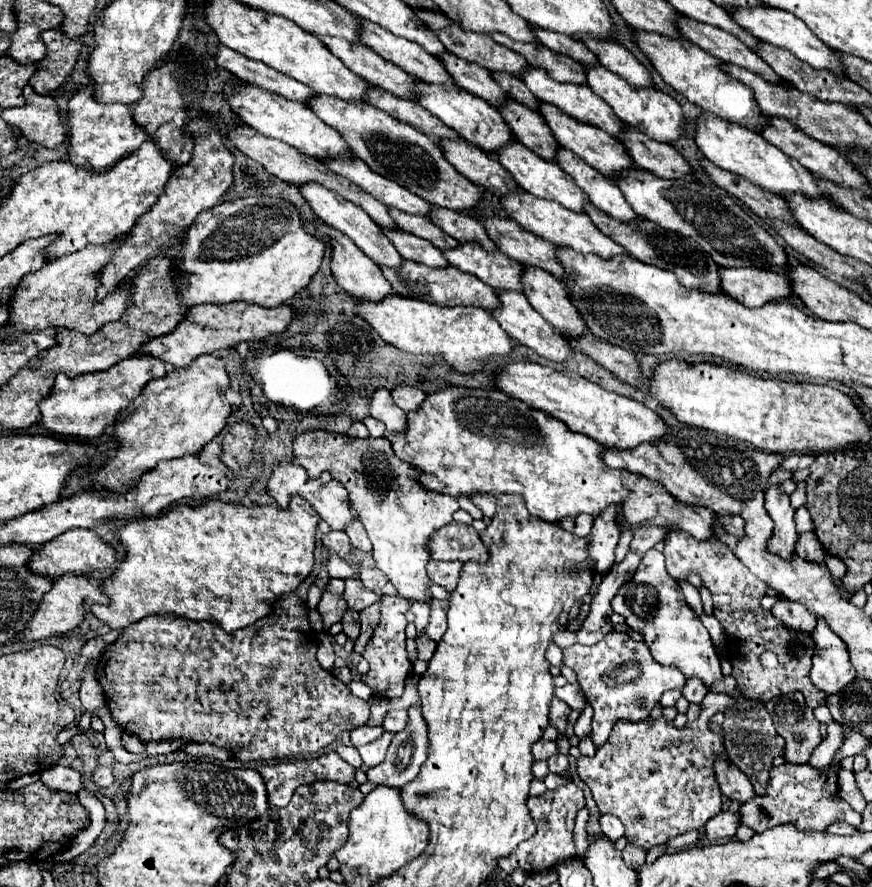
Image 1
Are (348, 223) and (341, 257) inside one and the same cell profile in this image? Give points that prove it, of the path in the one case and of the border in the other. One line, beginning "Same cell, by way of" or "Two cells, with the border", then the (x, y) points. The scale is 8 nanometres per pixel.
Two cells, with the border (325, 224), (348, 236), (371, 261), (374, 261), (381, 267)

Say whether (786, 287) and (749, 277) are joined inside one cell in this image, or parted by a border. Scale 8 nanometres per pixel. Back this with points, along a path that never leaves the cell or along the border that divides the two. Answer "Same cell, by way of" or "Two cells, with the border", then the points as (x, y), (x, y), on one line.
Same cell, by way of (767, 282)

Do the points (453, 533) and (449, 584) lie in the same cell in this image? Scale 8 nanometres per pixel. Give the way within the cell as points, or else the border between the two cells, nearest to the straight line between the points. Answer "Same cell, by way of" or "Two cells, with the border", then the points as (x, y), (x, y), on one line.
Two cells, with the border (431, 559), (442, 562), (458, 561), (463, 565)

